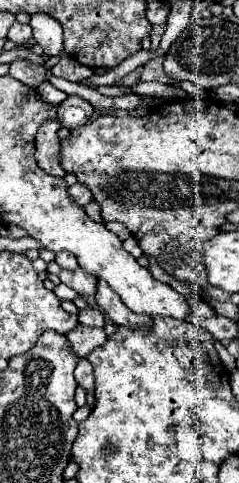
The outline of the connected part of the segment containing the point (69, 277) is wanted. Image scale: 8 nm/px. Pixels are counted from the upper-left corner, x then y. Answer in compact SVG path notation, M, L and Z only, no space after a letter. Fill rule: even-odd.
M48 263L48 271L50 273L58 273L60 281L68 287L72 287L80 297L86 297L86 295L96 295L96 285L98 285L98 279L92 277L92 275L86 275L82 269L74 269L74 271L66 271L66 269L56 269L56 263Z

